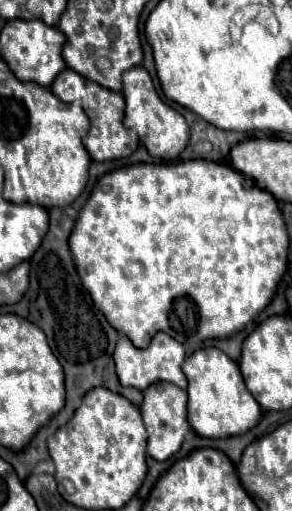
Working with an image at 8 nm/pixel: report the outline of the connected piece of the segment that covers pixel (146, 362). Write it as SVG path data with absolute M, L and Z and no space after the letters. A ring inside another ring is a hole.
M157 333L151 339L147 349L137 349L123 335L119 339L119 343L117 343L117 347L115 347L113 359L115 359L117 375L119 375L121 383L125 383L127 387L137 387L137 389L143 391L145 387L149 387L149 383L157 383L157 381L169 381L169 383L173 383L173 385L177 385L181 389L187 387L187 377L181 371L181 365L183 365L183 359L185 359L185 347L167 333Z

